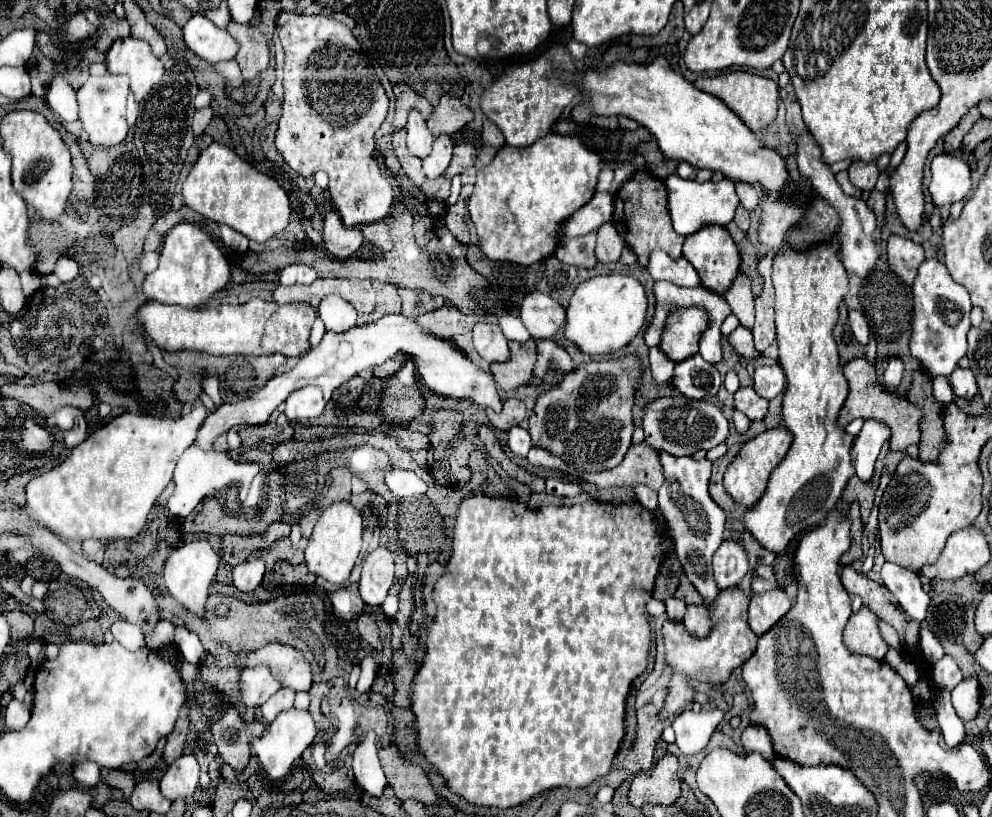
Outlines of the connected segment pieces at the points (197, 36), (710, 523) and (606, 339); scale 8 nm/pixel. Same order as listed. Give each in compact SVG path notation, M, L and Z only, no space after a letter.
M200 13L194 15L182 31L186 45L208 63L230 61L238 53L238 41L226 29L216 27Z
M664 451L660 453L660 459L664 465L666 481L658 491L658 511L672 525L674 539L676 539L674 543L676 557L680 559L686 577L692 581L692 585L702 597L702 605L688 605L682 623L686 625L686 631L690 635L706 637L710 635L710 629L712 629L710 605L716 601L720 593L712 575L712 557L722 543L726 513L712 501L708 493L708 479L712 471L712 463L708 459L694 461L692 457L672 457Z
M600 275L582 281L566 307L566 337L586 355L616 353L628 345L646 319L644 287L628 275Z

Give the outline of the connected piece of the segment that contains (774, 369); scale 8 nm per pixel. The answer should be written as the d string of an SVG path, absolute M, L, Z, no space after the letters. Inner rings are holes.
M764 365L754 371L754 391L764 399L772 399L784 391L786 375L780 365Z

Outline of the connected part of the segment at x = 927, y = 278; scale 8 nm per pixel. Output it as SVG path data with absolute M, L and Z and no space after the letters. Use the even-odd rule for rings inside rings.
M926 259L918 269L912 293L916 305L910 337L912 357L922 363L922 369L930 377L940 375L948 377L968 349L966 335L970 331L970 309L972 309L968 291L950 277L944 263L940 263L938 259Z

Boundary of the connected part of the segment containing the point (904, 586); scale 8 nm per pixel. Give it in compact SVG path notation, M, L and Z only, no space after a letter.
M884 563L882 567L882 585L890 589L890 593L896 597L898 605L918 623L926 619L926 609L930 603L928 593L924 593L918 573L896 565L896 563Z

